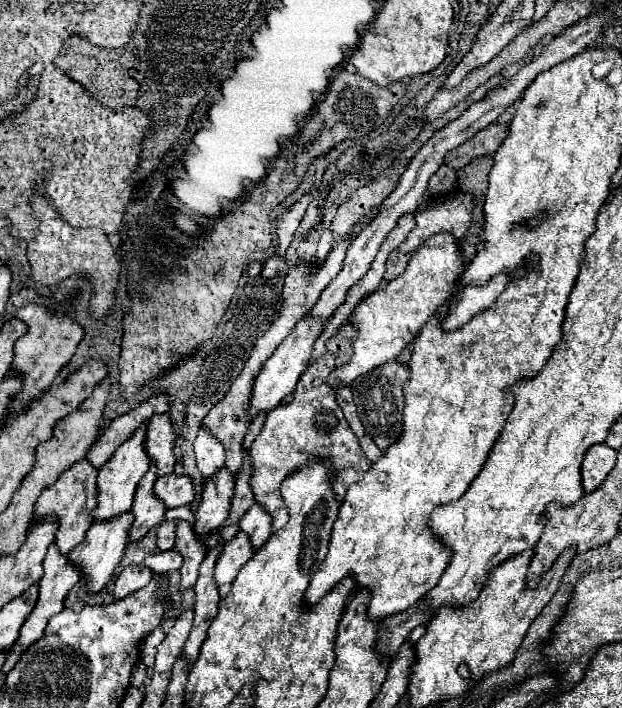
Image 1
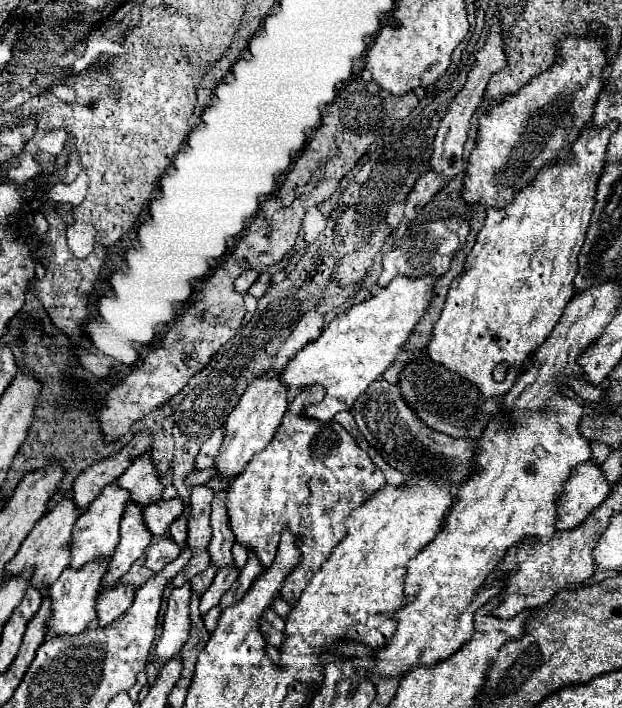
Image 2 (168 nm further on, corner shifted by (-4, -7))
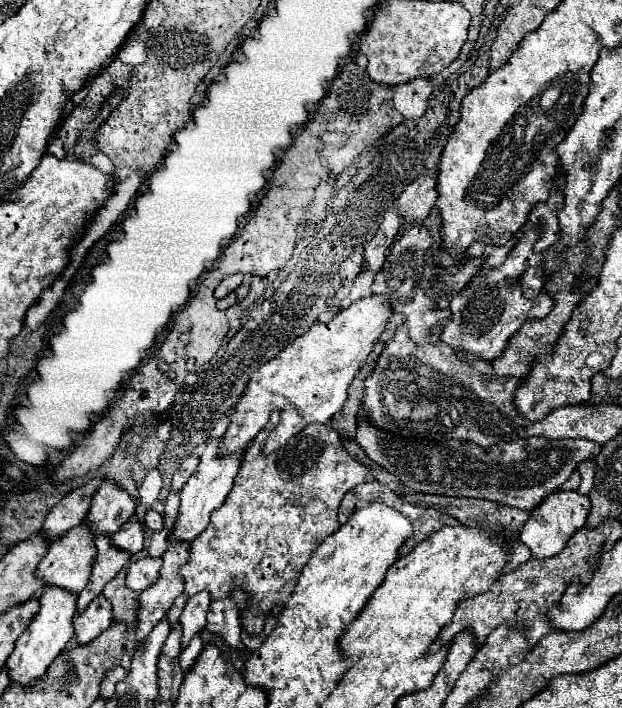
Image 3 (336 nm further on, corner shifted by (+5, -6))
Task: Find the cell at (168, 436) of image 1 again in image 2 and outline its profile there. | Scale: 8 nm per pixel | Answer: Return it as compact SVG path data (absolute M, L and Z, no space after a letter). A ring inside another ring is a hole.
M148 453L134 459L128 471L124 471L124 475L120 475L116 483L118 487L126 489L130 493L130 501L140 507L146 507L148 503L156 503L162 497L160 477L156 475L156 467L150 461Z

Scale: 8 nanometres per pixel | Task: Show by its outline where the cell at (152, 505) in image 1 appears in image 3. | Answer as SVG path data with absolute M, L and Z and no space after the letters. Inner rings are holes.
M99 534L95 538L95 546L97 546L99 554L95 558L89 582L77 598L77 612L83 612L87 608L87 604L103 592L103 586L131 560L131 554L113 546L111 536L107 536L107 534Z

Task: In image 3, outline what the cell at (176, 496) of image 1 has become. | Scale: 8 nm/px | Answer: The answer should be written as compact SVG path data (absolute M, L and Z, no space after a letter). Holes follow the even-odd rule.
M129 520L127 524L123 524L121 528L119 528L119 532L115 532L113 536L111 536L111 540L113 540L113 544L115 546L119 546L121 550L127 550L127 552L131 552L131 554L135 554L135 552L139 552L141 548L143 548L143 524L139 522L139 520Z

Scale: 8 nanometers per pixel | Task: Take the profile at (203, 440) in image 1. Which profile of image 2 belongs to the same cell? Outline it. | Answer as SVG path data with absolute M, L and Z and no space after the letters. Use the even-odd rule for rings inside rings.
M206 485L194 487L190 495L190 513L188 513L188 537L186 545L192 551L192 559L182 567L182 571L172 577L172 587L182 587L192 577L202 573L210 565L208 545L212 539L210 527L212 491Z

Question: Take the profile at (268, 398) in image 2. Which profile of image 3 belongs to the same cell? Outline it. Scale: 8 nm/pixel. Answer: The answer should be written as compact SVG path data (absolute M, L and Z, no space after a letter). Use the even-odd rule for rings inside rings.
M211 438L207 442L207 448L203 452L203 456L199 458L199 466L197 470L191 474L191 478L187 480L187 484L183 486L181 490L181 508L179 508L179 516L177 516L177 522L175 522L175 528L173 528L173 538L177 540L195 540L209 524L209 516L211 512L223 504L223 500L227 498L233 482L235 482L235 476L239 472L239 466L241 466L241 460L245 456L245 448L243 450L237 450L233 454L219 454L221 452L221 438Z

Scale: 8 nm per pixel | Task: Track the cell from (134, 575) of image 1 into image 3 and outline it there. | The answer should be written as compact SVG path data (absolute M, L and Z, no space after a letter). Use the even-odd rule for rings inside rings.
M99 594L83 614L75 616L75 636L79 644L87 644L95 640L101 632L105 632L113 622L113 608L111 602L103 594Z

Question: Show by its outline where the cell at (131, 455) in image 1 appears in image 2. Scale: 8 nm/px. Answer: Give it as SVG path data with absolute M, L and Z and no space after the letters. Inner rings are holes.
M108 485L90 503L90 507L78 517L78 521L72 529L72 541L70 541L70 555L72 555L70 557L70 569L80 569L88 561L112 557L116 543L120 539L120 519L124 515L126 503L128 503L128 491L122 491L116 485Z

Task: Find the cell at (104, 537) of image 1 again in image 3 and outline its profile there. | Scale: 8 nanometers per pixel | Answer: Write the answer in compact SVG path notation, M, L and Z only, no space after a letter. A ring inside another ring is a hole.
M45 586L39 596L39 612L29 622L27 630L17 638L15 650L7 660L9 676L13 682L29 684L31 680L41 678L41 674L47 670L47 666L53 662L53 658L67 646L67 642L73 638L73 616L77 612L77 592L59 588L59 586Z

